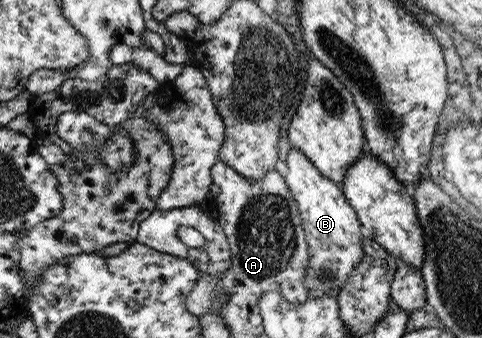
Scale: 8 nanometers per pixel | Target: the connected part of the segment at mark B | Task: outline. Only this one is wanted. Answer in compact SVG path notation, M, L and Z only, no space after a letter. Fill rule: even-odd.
M292 147L286 164L286 184L296 201L310 255L310 264L302 284L306 287L308 296L312 297L340 293L349 274L361 263L364 256L361 222L341 187L326 175L322 175L304 153Z

